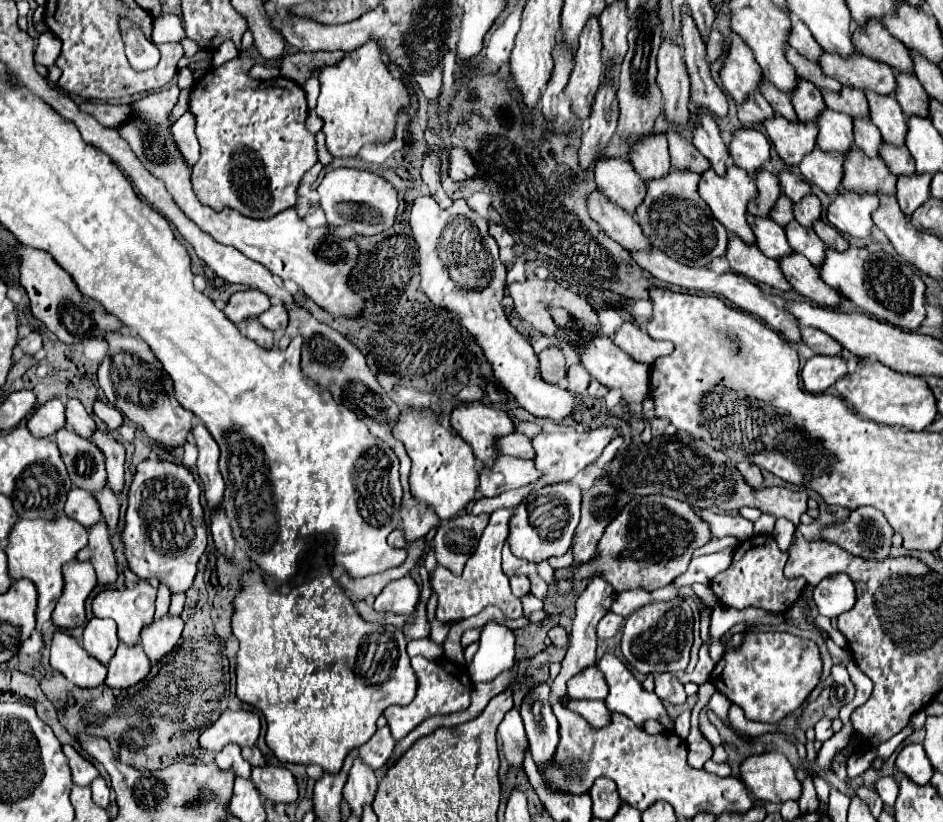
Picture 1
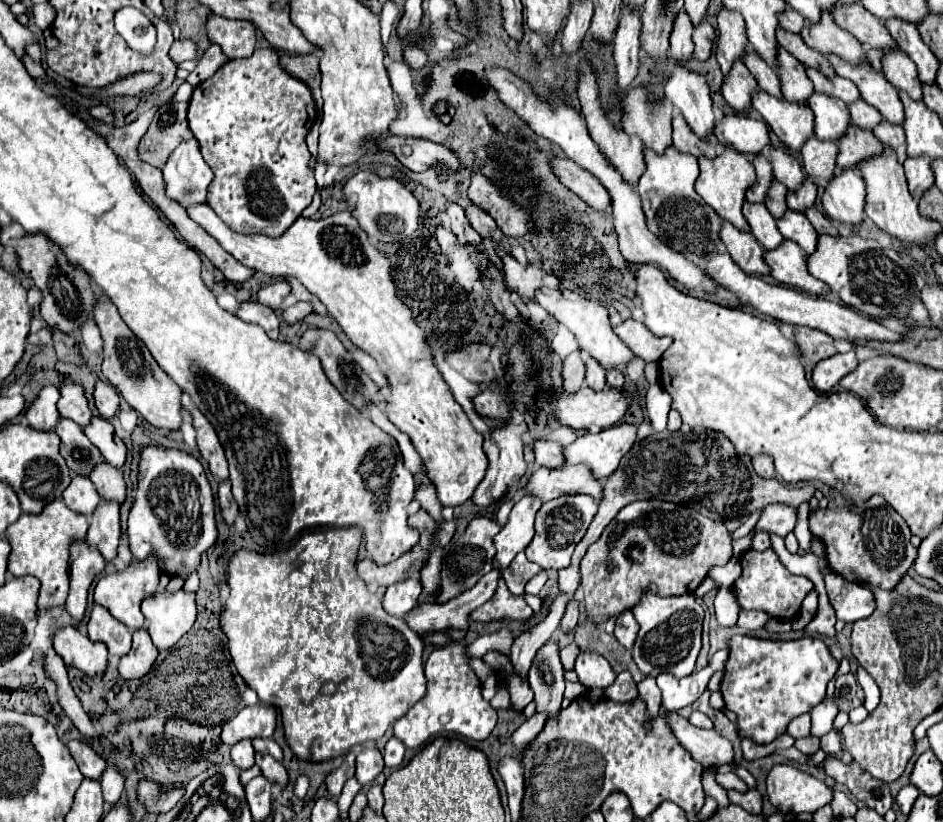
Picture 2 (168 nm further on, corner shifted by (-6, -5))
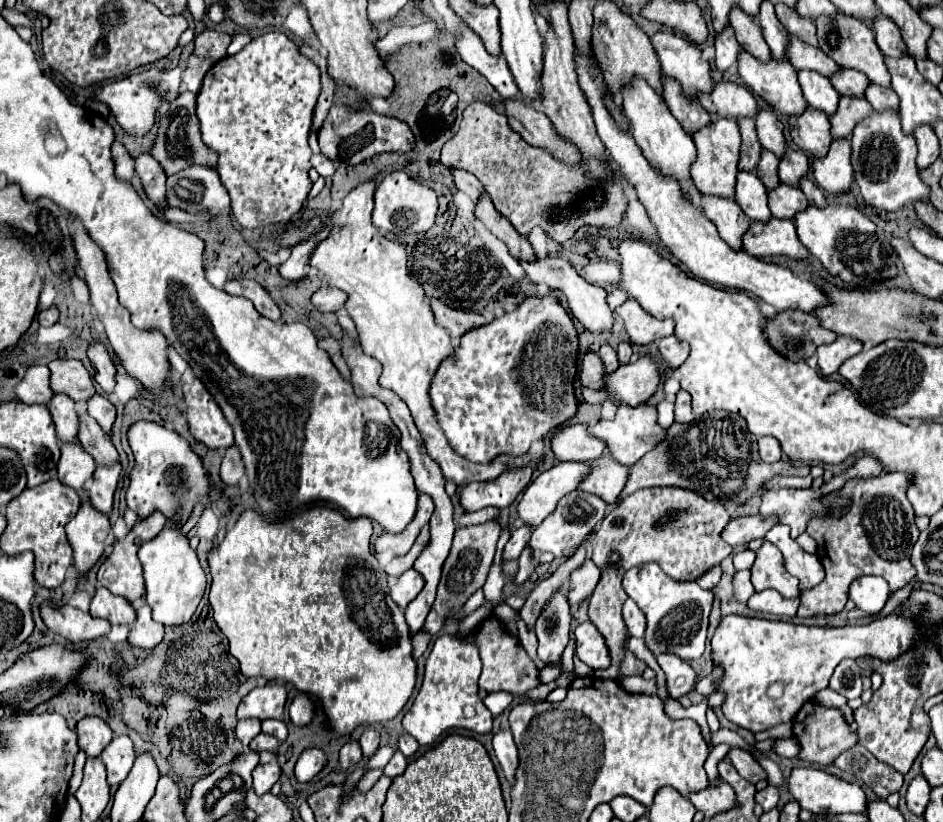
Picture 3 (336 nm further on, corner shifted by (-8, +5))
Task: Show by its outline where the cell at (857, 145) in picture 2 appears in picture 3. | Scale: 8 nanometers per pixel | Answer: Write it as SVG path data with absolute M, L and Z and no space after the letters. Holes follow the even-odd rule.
M840 97L840 105L836 109L836 113L830 117L830 133L832 137L850 137L852 127L864 119L868 113L872 111L872 107L868 105L868 101L864 97Z

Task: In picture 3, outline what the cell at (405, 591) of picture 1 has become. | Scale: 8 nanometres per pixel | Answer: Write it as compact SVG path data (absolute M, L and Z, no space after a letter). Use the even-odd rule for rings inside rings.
M408 569L406 573L400 575L398 583L390 589L390 597L400 609L406 609L408 603L418 597L422 587L424 587L424 577L416 569Z

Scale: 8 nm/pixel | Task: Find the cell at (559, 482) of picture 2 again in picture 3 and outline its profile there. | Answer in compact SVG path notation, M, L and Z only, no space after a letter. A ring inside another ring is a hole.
M610 455L588 461L588 465L592 465L592 471L580 483L580 489L602 497L606 503L618 503L620 493L628 481L628 467L612 461Z

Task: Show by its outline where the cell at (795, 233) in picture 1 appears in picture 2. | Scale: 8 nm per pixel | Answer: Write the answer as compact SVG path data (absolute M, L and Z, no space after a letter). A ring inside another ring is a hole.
M788 209L784 213L784 217L778 219L778 229L784 235L784 239L790 239L790 241L798 243L806 255L816 251L818 233L814 231L814 227L810 225L810 221L806 219L804 213Z

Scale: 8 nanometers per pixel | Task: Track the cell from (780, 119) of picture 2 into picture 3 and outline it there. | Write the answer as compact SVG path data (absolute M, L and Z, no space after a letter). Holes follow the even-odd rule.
M742 49L738 57L738 73L754 93L762 95L762 99L772 105L772 109L786 115L798 115L806 109L796 69L788 59L770 59L764 63Z

